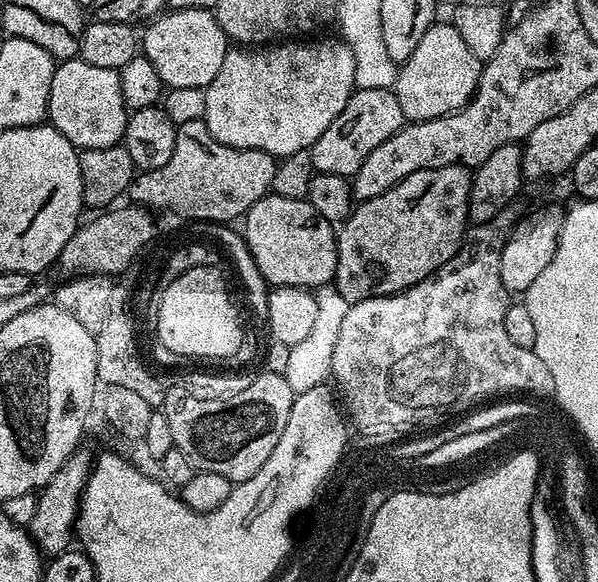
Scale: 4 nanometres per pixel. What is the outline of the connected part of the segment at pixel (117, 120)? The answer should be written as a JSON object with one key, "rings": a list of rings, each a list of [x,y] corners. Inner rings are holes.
{"rings":[[[63,59],[56,64],[53,87],[49,87],[47,117],[51,126],[57,131],[61,131],[61,135],[65,135],[65,139],[69,139],[69,143],[73,143],[76,149],[80,151],[100,149],[120,144],[127,126],[128,116],[129,110],[121,95],[121,79],[118,69],[93,67],[93,63],[85,63],[78,59]]]}

